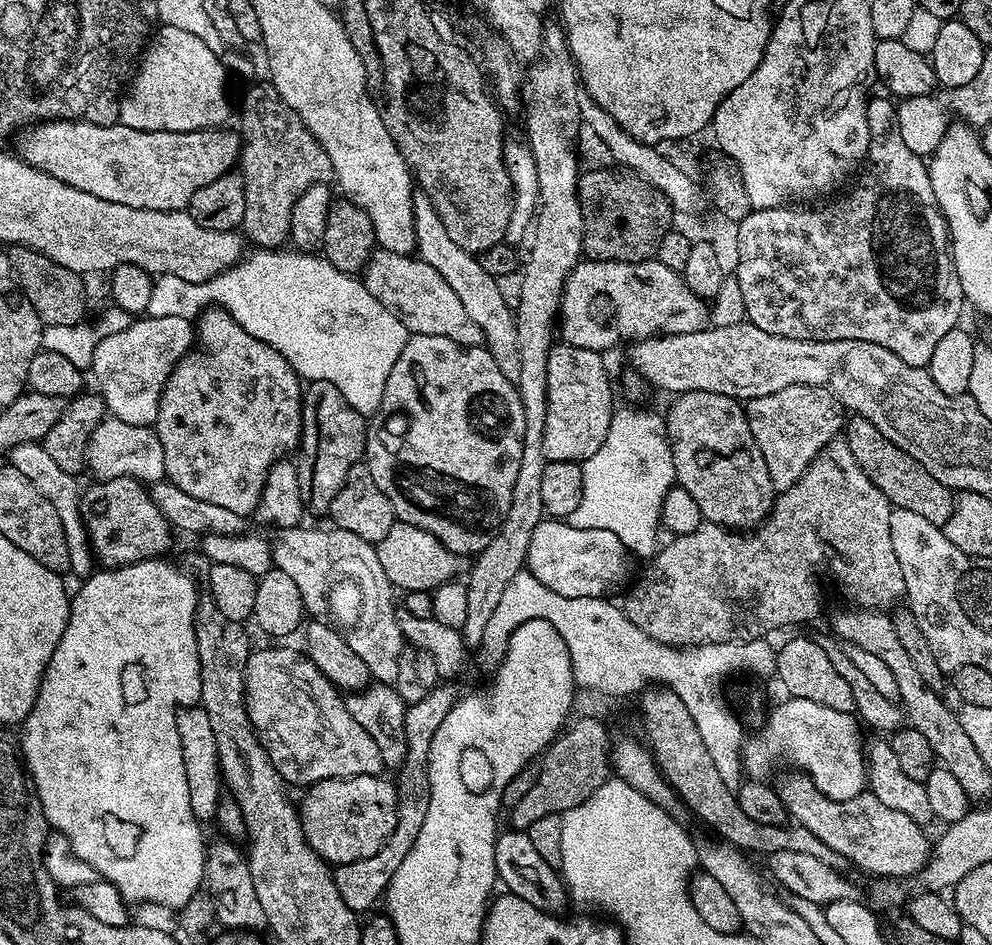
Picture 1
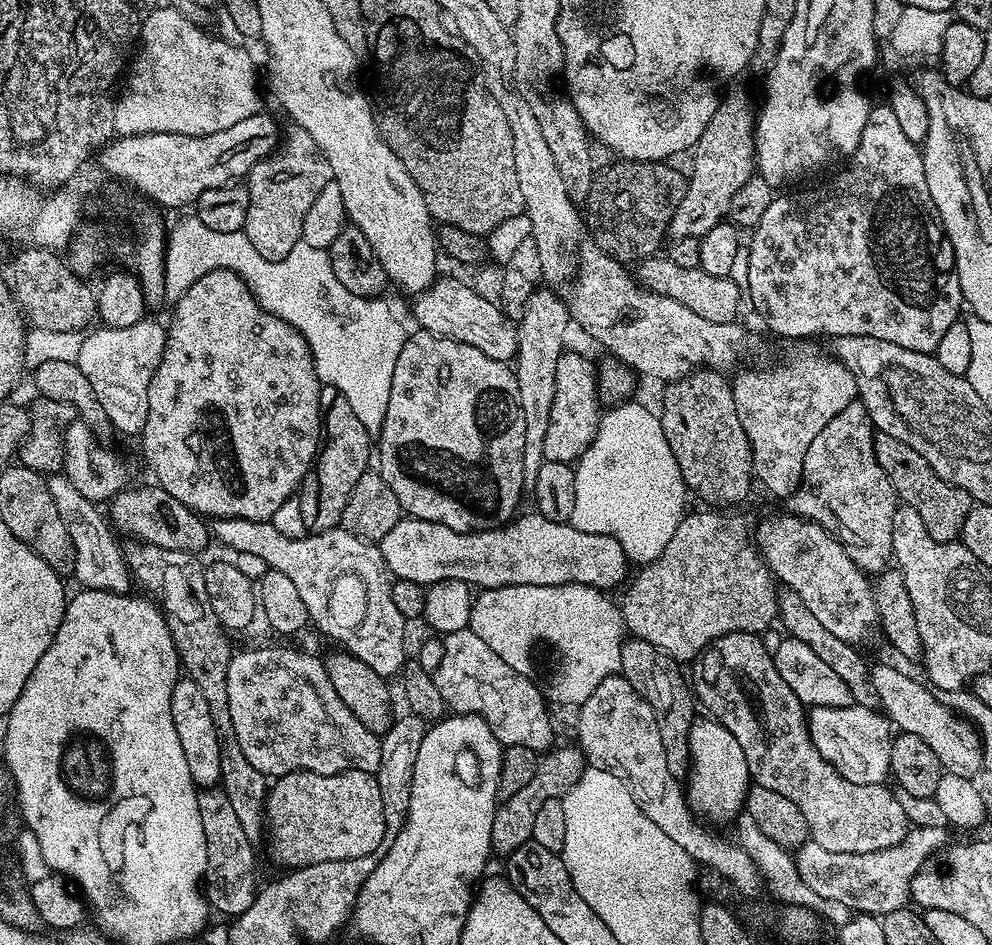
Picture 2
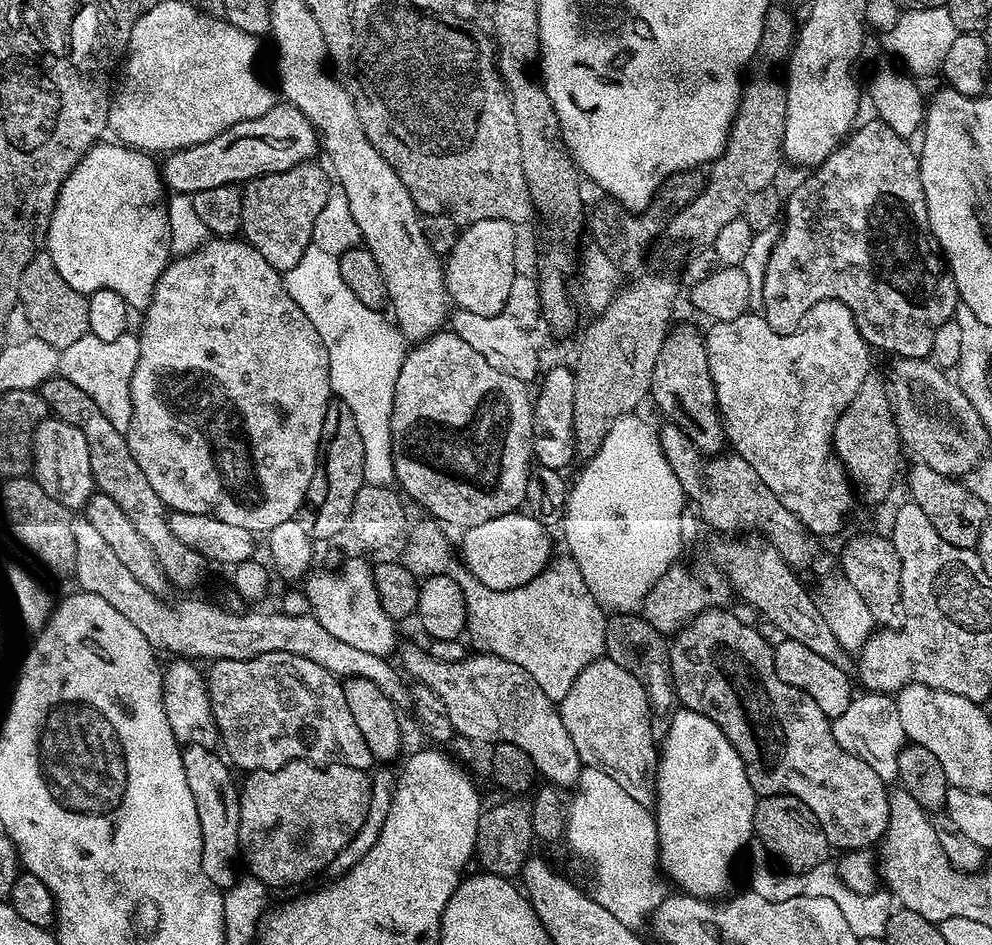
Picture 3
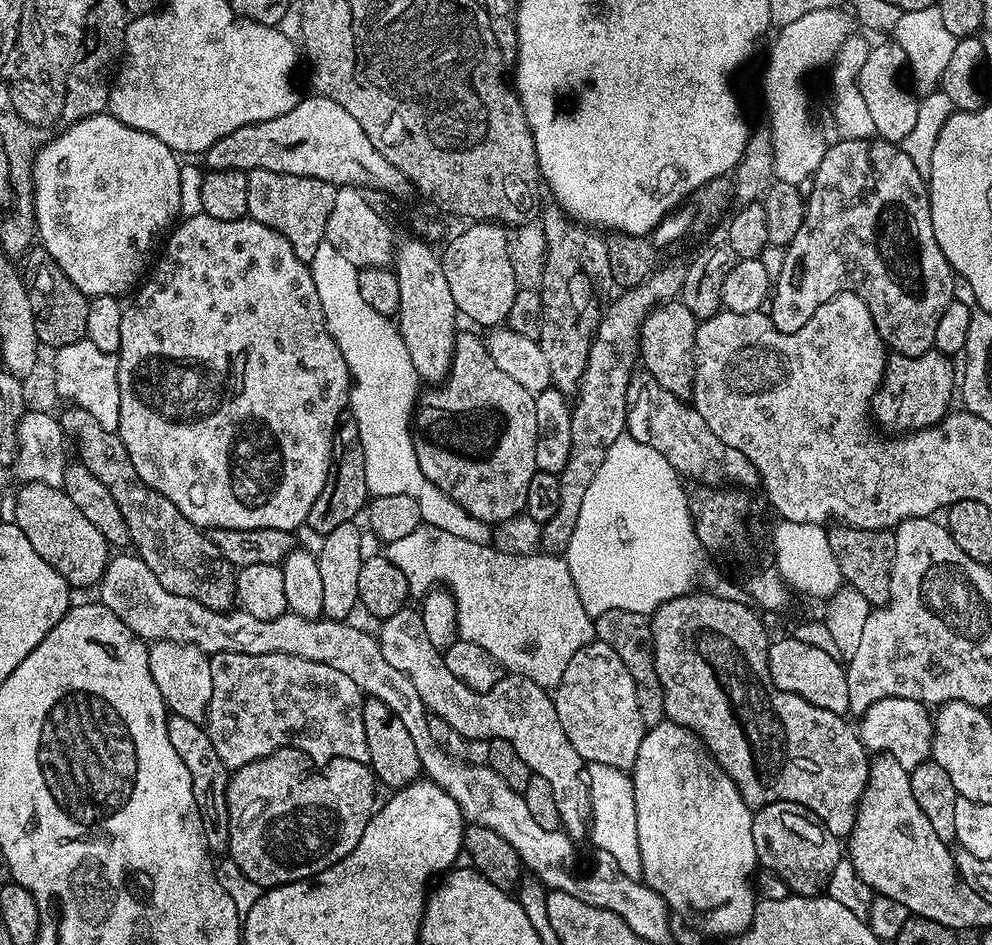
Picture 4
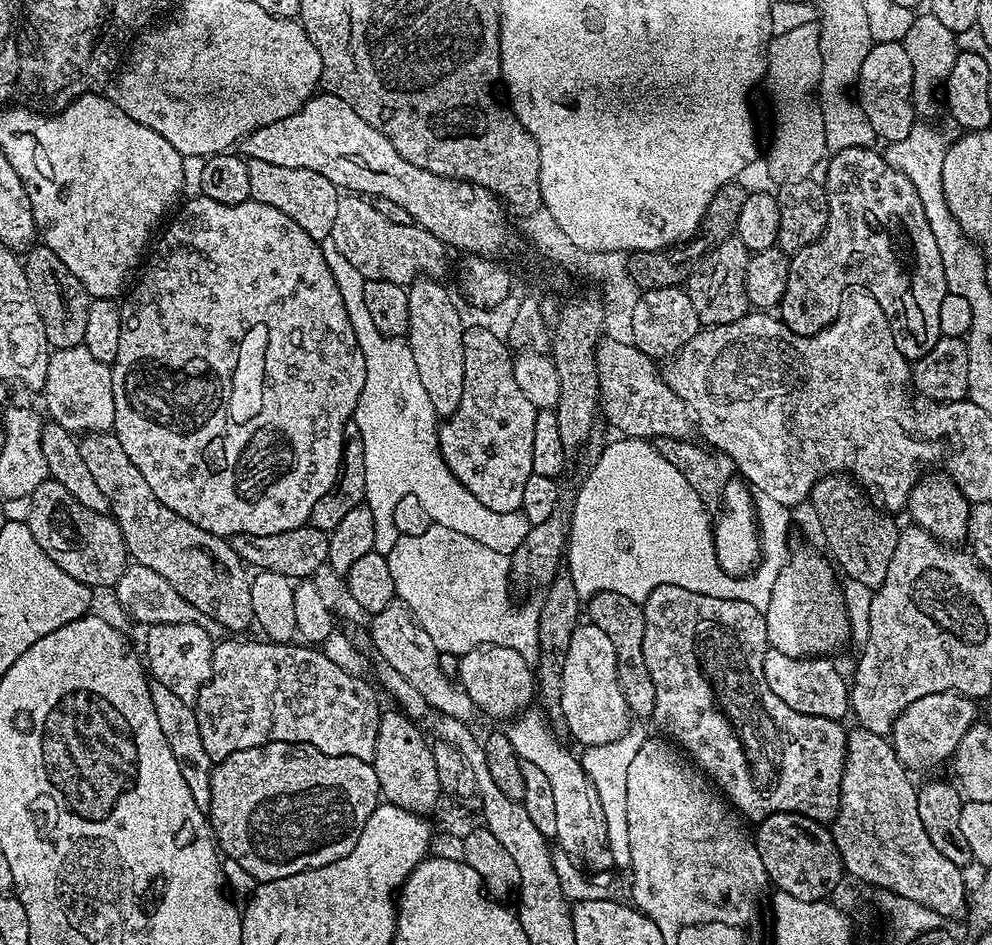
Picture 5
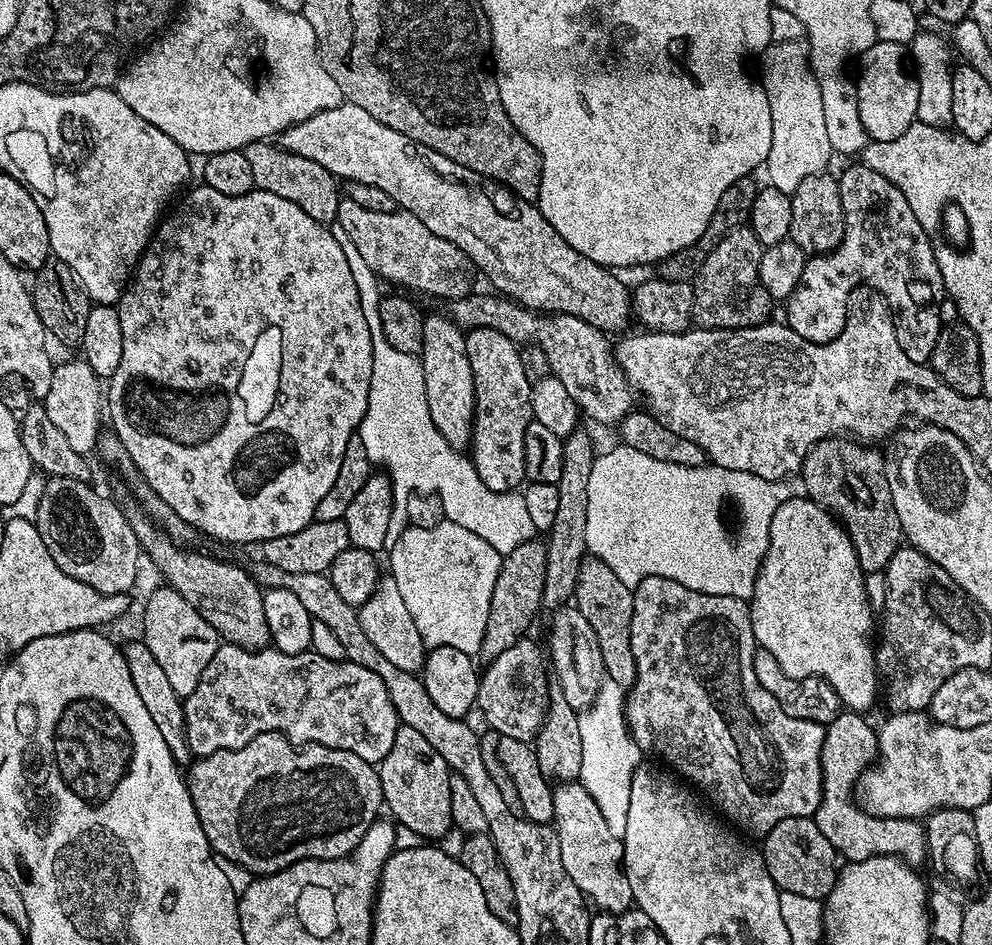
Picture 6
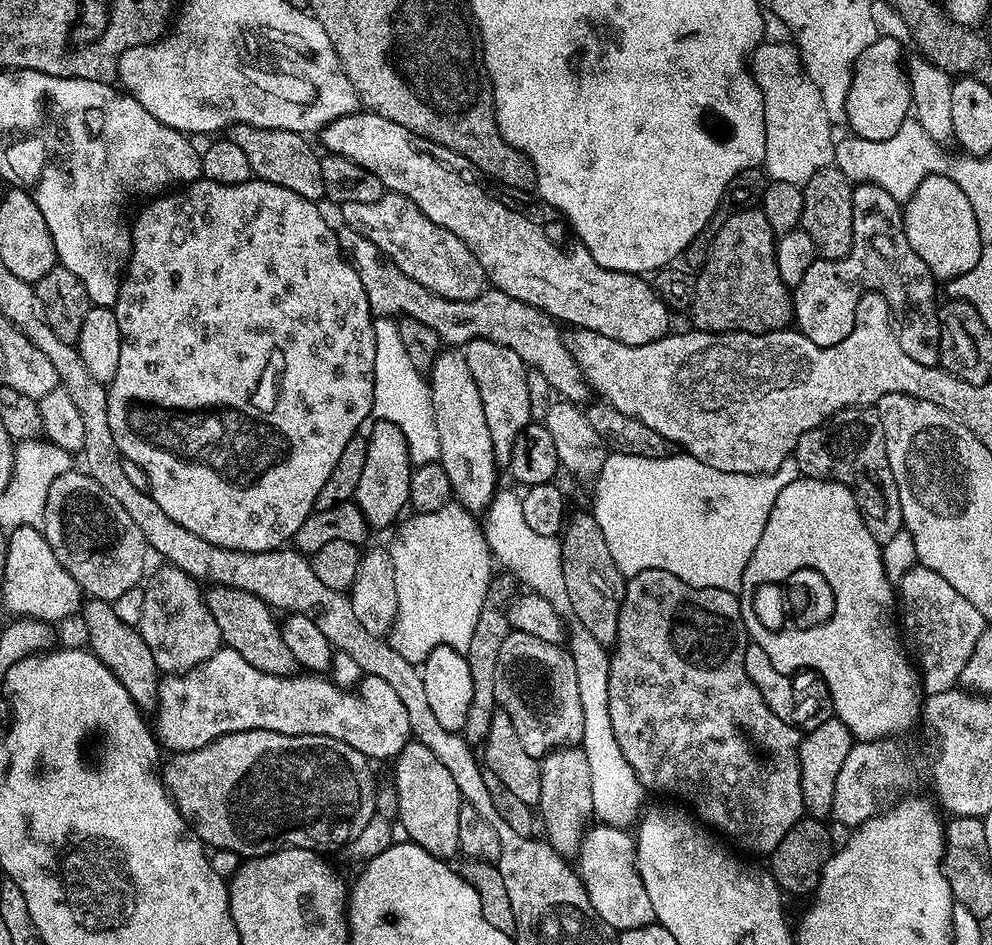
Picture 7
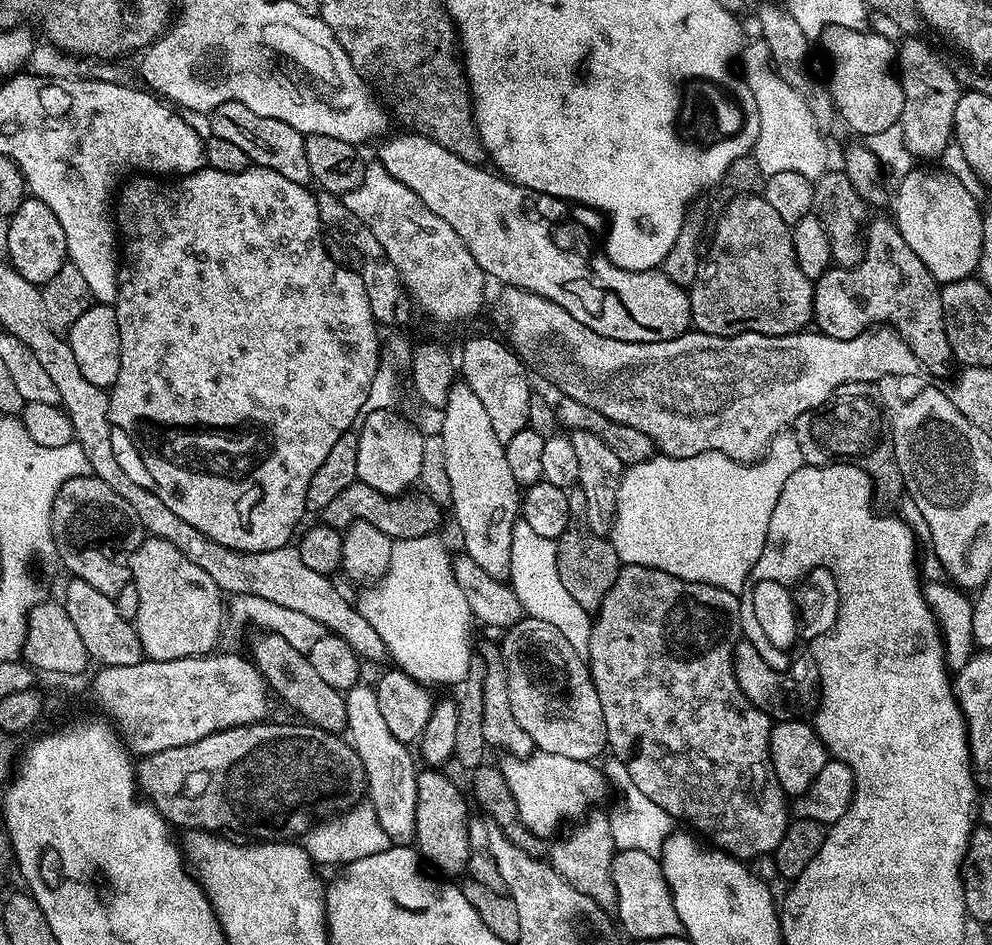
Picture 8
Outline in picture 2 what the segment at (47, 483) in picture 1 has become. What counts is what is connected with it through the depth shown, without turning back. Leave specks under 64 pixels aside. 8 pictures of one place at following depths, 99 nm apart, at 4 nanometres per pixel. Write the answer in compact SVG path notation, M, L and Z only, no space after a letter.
M52 474L47 477L47 481L54 506L58 506L58 514L62 514L62 522L66 522L66 530L70 530L70 538L74 542L74 580L80 583L81 589L127 593L131 589L128 587L133 587L134 584L132 573L128 571L128 563L124 561L121 545L116 545L117 533L106 519L105 513L103 516L93 501L82 498L82 494L78 494L77 487L70 483L67 476Z

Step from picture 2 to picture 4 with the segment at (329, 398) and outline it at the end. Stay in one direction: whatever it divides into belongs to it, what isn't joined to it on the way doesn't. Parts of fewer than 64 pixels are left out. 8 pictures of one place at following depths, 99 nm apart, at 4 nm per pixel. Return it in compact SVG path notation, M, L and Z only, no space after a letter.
M344 411L338 418L334 438L332 439L332 461L328 467L328 484L318 494L318 499L314 501L314 506L310 506L307 527L312 527L317 532L317 537L323 538L328 532L337 529L343 523L350 523L357 519L365 511L366 505L370 499L370 493L366 486L366 454L362 450L362 434L358 434L358 422L354 422L351 411Z

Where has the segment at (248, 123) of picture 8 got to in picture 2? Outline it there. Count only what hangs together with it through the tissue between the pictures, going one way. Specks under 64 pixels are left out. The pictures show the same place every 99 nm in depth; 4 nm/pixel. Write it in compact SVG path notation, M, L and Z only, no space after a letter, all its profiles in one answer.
M295 126L289 127L278 151L258 162L251 168L246 177L246 187L250 194L250 210L246 210L246 222L242 229L244 237L248 239L248 248L251 251L262 254L262 258L267 260L281 260L294 250L296 244L301 243L302 222L306 219L306 210L314 203L314 198L318 198L320 191L326 186L326 182L333 180L330 162L318 150L314 138L306 134L306 130Z

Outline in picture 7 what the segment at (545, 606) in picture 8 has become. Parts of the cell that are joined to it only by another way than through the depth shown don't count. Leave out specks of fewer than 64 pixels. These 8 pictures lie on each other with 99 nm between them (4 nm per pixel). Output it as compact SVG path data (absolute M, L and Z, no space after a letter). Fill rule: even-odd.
M497 491L486 509L482 527L493 557L518 574L525 584L525 589L546 598L557 612L571 613L570 594L566 594L566 578L562 574L560 561L560 540L546 534L538 534L526 523L522 514L522 502L517 493ZM577 627L576 633L572 632L570 636L570 653L574 660L574 667L578 676L578 691L581 695L582 708L585 714L585 730L582 741L582 747L586 754L586 762L590 762L590 786L592 787L592 810L597 821L612 824L615 828L627 829L628 823L632 820L632 815L636 811L639 813L640 792L642 785L636 777L636 771L632 768L630 762L626 760L626 754L622 754L622 746L618 746L618 738L614 736L614 726L610 724L610 652L605 645L590 634L590 630Z

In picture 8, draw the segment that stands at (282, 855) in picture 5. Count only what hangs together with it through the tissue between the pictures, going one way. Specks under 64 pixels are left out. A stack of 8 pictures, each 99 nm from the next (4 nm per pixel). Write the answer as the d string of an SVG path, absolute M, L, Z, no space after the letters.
M261 722L259 724L243 724L237 728L227 728L221 732L210 734L198 742L190 742L190 746L174 746L174 750L162 750L156 752L153 756L143 757L138 764L139 791L147 797L152 807L160 811L160 815L165 820L175 827L177 824L180 830L203 830L217 834L235 834L237 837L251 838L256 842L288 842L293 838L303 837L304 833L313 824L317 823L318 817L332 818L337 814L343 814L365 799L368 782L363 770L362 760L343 735L315 728L313 724L307 722L299 722L300 724L272 723Z

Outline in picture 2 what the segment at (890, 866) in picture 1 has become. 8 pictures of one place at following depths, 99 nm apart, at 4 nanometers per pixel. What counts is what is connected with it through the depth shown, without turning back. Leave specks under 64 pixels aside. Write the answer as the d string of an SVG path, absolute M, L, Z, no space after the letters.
M735 632L713 640L696 657L691 668L690 684L699 707L701 704L711 719L726 726L726 730L738 738L751 783L766 786L766 790L774 790L790 798L790 802L802 810L802 818L806 818L811 843L823 846L826 850L834 850L834 854L870 854L874 850L898 846L908 837L910 822L893 789L888 789L884 784L850 782L842 778L842 774L838 774L838 770L834 770L834 766L830 766L822 754L818 754L808 733L806 705L798 698L798 694L794 694L794 690L790 690L790 686L786 686L786 682L782 682L772 661L772 653L766 650L763 639L757 633Z

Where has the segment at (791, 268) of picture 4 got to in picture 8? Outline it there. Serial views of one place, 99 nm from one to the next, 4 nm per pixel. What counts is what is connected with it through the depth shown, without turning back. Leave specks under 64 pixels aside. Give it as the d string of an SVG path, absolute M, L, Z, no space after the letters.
M892 218L886 220L869 219L866 224L866 235L864 237L864 260L858 262L858 266L853 268L842 268L833 266L828 271L822 273L814 282L812 289L812 319L815 327L823 332L825 336L830 338L838 338L839 340L849 340L858 334L862 334L865 330L871 329L873 326L887 326L896 329L896 333L906 342L906 346L918 358L921 369L925 373L933 372L936 376L944 376L951 368L954 368L952 351L950 350L950 342L946 338L946 330L944 329L944 315L942 314L942 302L940 301L941 285L931 276L930 270L922 264L921 258L918 258L914 251L906 244L905 238L899 233L899 228Z

